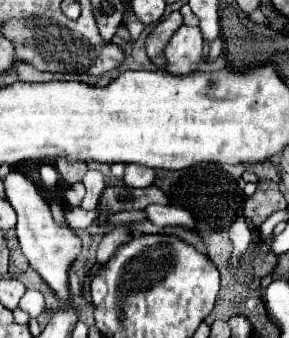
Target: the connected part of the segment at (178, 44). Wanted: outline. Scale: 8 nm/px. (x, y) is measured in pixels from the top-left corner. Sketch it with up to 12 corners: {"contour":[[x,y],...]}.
{"contour":[[181,26],[163,50],[165,70],[225,68],[207,60],[199,28]]}

